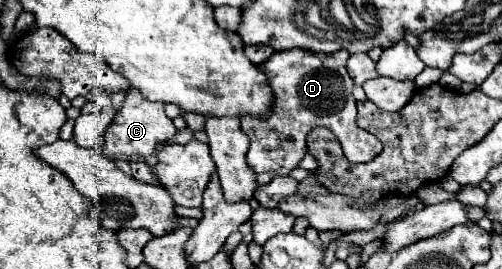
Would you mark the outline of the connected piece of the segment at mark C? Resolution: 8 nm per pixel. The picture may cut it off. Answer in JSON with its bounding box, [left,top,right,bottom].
[105,88,177,160]

